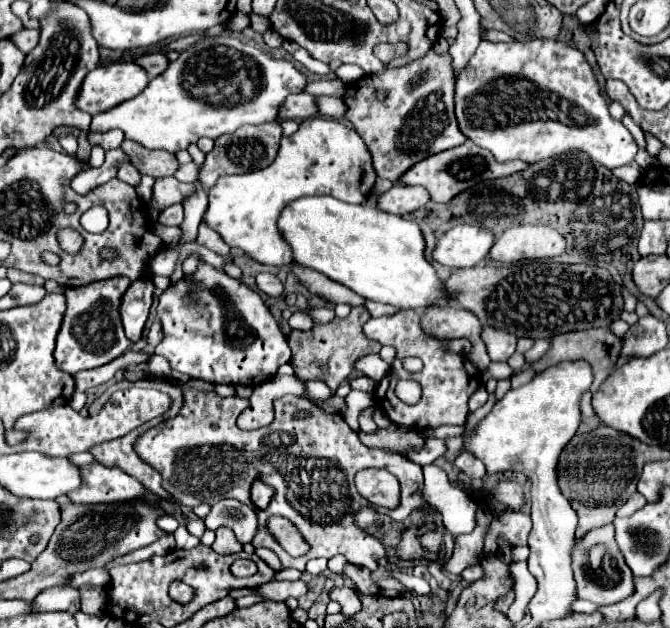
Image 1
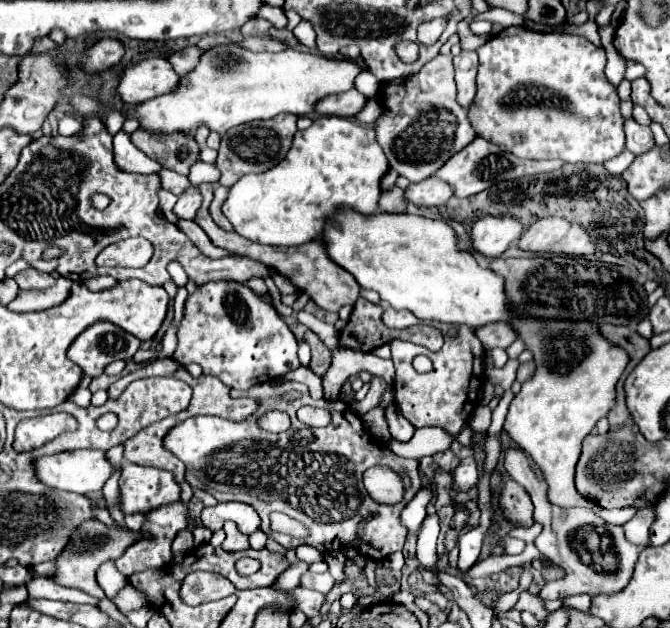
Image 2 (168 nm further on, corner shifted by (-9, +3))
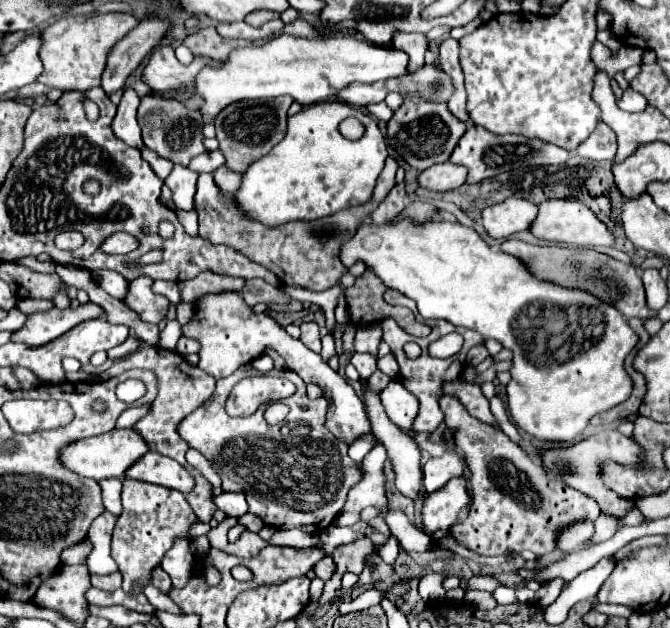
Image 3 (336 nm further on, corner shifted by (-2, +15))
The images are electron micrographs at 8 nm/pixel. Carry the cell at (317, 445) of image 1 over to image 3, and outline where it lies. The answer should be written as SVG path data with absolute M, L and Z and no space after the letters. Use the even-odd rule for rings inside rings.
M235 371L233 375L219 379L213 397L193 411L179 425L181 437L213 461L223 481L223 491L243 491L249 503L249 511L263 519L263 523L275 529L301 529L307 533L325 531L339 515L347 501L347 491L361 479L361 467L347 455L347 445L341 445L325 429L327 401L311 401L305 393L305 383L297 373L287 371L297 391L283 399L289 405L289 415L279 425L269 425L261 407L251 417L231 417L225 411L227 395L233 385L247 377L247 373ZM301 405L307 409L303 411Z

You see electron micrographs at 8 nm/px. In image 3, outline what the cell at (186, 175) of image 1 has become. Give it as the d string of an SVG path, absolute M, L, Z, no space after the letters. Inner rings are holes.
M207 151L205 155L197 155L191 159L189 169L197 171L197 173L213 173L215 169L219 169L221 165L225 165L225 157L223 153L217 151Z

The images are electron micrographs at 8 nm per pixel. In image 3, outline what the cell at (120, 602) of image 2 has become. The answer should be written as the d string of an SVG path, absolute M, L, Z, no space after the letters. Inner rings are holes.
M115 571L111 575L91 575L91 585L103 591L115 591L121 587L121 573Z

